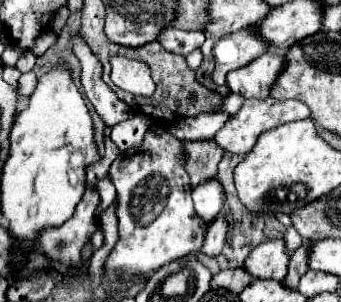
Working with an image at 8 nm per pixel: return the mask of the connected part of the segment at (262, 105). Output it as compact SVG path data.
M268 96L266 100L246 100L242 104L242 108L226 122L226 126L214 138L224 150L228 148L228 152L246 154L254 148L254 144L262 132L276 128L280 124L286 124L286 122L308 118L308 116L310 116L310 108L306 108L306 104L302 104L300 100L274 100L272 96Z

